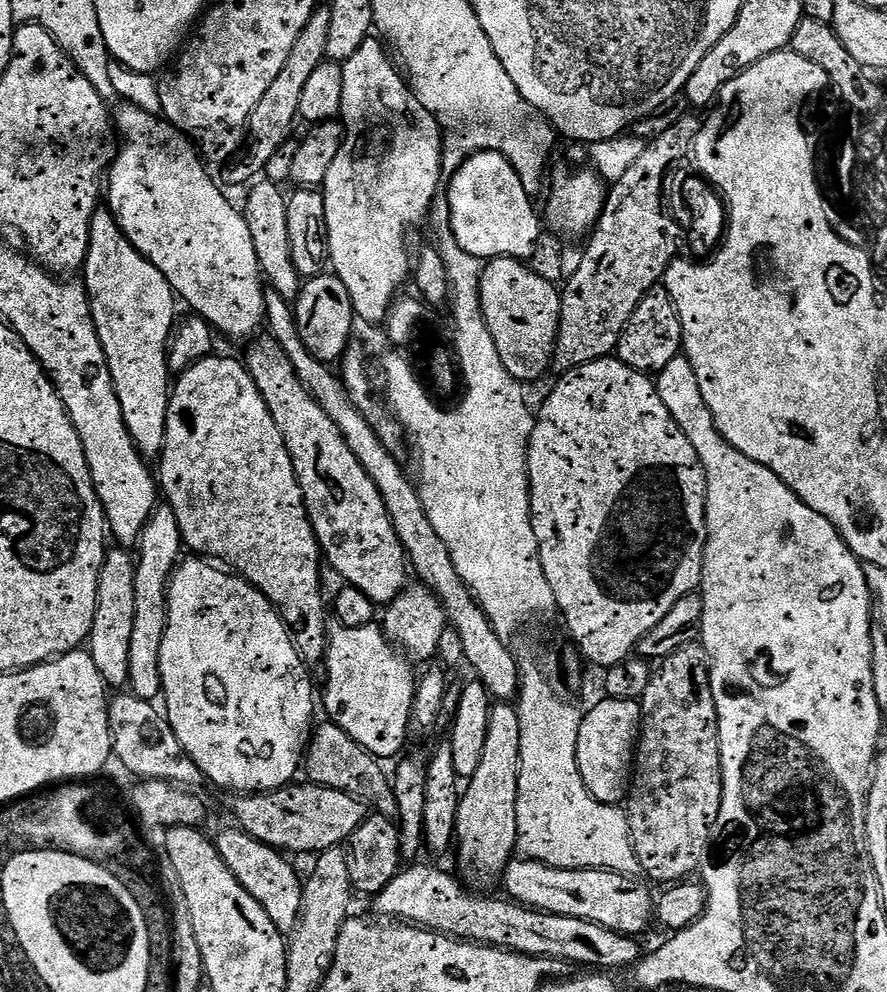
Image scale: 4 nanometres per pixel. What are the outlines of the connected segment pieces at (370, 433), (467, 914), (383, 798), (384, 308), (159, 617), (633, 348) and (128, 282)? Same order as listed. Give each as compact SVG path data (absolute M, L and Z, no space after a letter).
M268 290L264 293L264 310L266 313L266 328L272 339L286 350L286 358L290 358L290 366L298 374L302 386L310 390L314 402L330 414L334 426L342 430L342 438L346 438L346 446L354 450L354 458L370 474L374 486L378 486L378 494L382 494L382 502L386 502L387 512L390 514L391 524L403 544L405 555L408 557L413 573L418 574L417 579L425 587L431 589L447 612L449 623L459 632L462 638L465 663L472 666L477 679L488 689L493 699L500 702L513 701L519 695L520 688L520 662L512 654L507 641L493 630L488 616L480 607L479 601L473 596L471 589L457 572L453 559L446 544L442 542L430 525L429 516L422 506L420 489L410 477L404 473L404 468L395 460L393 453L384 447L380 437L376 435L375 428L369 424L368 419L360 413L358 406L352 404L351 398L344 390L344 381L339 375L332 373L333 369L322 363L310 350L306 350L306 342L302 342L302 334L298 334L296 313L293 305L282 294Z
M421 862L405 867L386 887L375 893L376 908L381 917L443 932L445 936L490 944L527 956L546 956L571 964L585 964L588 970L631 969L642 955L640 940L624 936L606 926L542 912L517 904L511 899L491 900L488 896L471 896L454 877L440 868L427 868Z
M323 721L313 729L305 752L304 774L309 783L322 785L324 788L342 790L365 802L374 802L373 808L379 815L399 821L398 802L393 796L389 773L385 773L379 759L359 746L341 727L332 721Z
M370 38L358 46L358 51L342 64L342 110L339 119L344 125L344 141L338 150L338 158L334 158L334 166L330 166L330 174L326 174L322 185L324 194L324 205L326 206L326 226L328 227L328 259L330 261L331 271L350 290L350 302L356 311L357 321L365 320L368 324L383 325L388 318L388 312L392 305L396 303L401 295L400 287L410 280L410 252L408 256L408 231L416 228L420 223L429 219L430 213L434 207L434 201L437 199L436 191L440 188L440 168L445 167L444 153L446 151L446 140L442 135L442 129L437 122L436 117L430 114L418 102L418 98L412 93L412 89L401 69L394 63L389 49L385 47L379 39Z
M167 502L157 503L156 509L150 514L150 518L146 522L146 526L142 530L140 539L138 541L138 549L140 548L140 556L138 552L138 559L136 560L136 573L134 574L134 631L130 634L130 670L128 671L127 687L130 689L131 695L142 698L143 700L151 700L153 702L161 699L164 687L162 686L162 638L166 634L166 626L168 625L168 583L171 582L172 576L177 570L178 565L181 563L182 555L185 551L184 539L182 538L182 530L178 526L178 518L174 514L174 510Z
M657 286L644 295L642 302L638 302L638 310L634 310L634 318L630 318L615 355L634 370L645 374L658 374L663 368L670 366L676 356L681 355L683 347L684 331L680 312L668 291Z
M106 206L97 208L92 219L88 253L82 269L82 283L88 290L92 321L98 330L106 362L110 366L110 378L114 382L114 390L122 406L122 418L126 418L126 430L130 430L130 438L139 448L141 456L159 457L164 446L164 435L168 429L166 426L170 395L168 349L174 335L174 325L178 320L178 315L176 316L178 297L167 278L129 242L113 218L112 211Z

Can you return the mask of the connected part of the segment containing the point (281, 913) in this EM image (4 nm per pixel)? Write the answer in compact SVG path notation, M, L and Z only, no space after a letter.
M239 826L222 829L214 836L214 843L222 862L230 866L230 874L238 878L240 885L251 896L262 902L266 914L270 914L270 922L274 922L280 932L291 934L300 921L300 907L304 898L302 876L292 869L292 864L288 861L291 859L269 844L258 842Z

